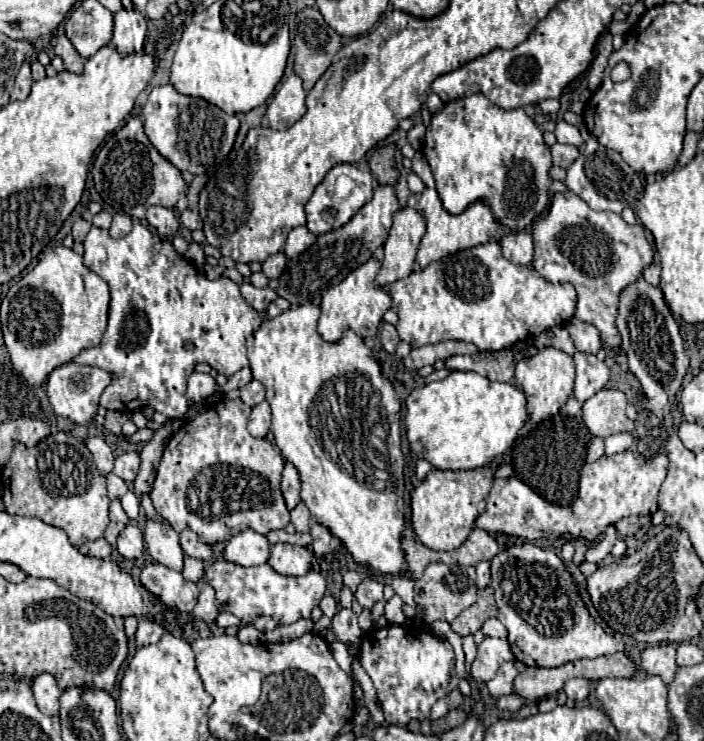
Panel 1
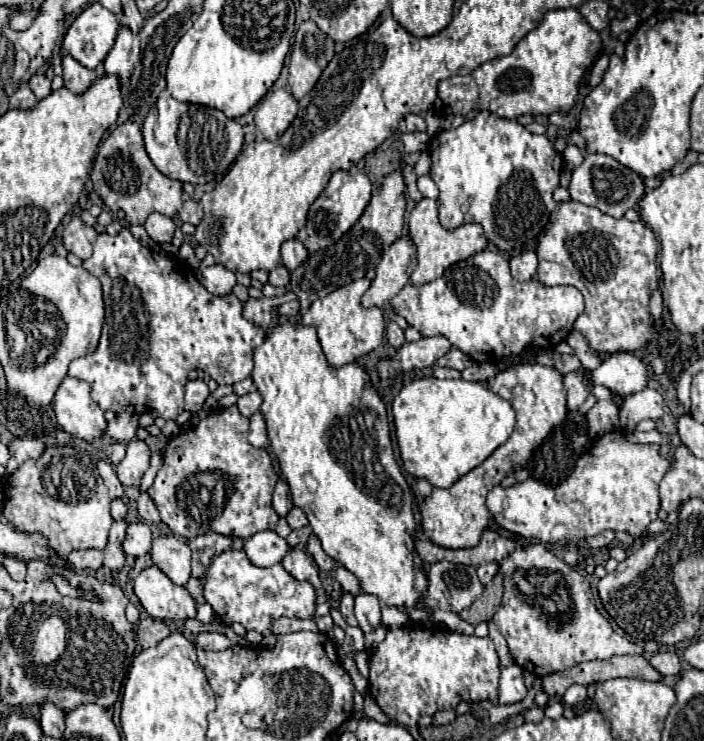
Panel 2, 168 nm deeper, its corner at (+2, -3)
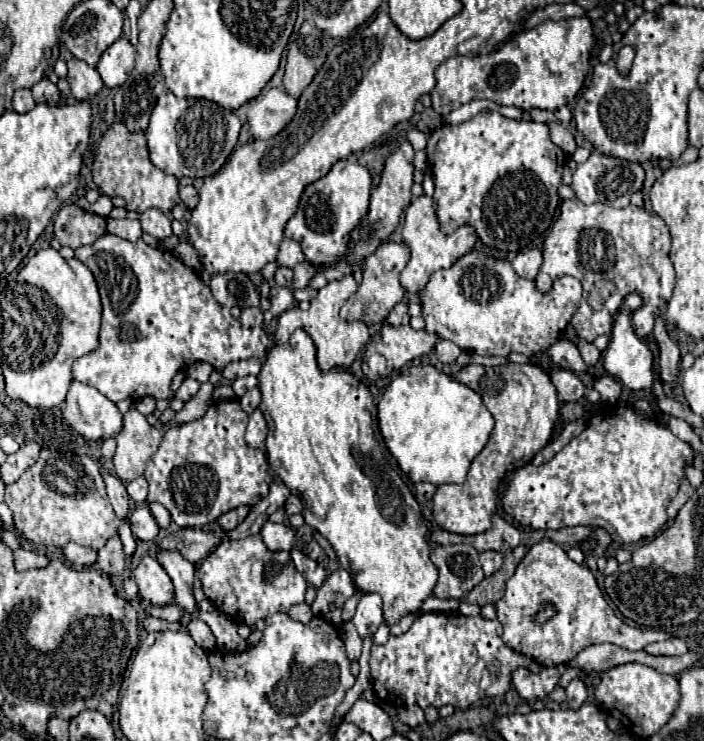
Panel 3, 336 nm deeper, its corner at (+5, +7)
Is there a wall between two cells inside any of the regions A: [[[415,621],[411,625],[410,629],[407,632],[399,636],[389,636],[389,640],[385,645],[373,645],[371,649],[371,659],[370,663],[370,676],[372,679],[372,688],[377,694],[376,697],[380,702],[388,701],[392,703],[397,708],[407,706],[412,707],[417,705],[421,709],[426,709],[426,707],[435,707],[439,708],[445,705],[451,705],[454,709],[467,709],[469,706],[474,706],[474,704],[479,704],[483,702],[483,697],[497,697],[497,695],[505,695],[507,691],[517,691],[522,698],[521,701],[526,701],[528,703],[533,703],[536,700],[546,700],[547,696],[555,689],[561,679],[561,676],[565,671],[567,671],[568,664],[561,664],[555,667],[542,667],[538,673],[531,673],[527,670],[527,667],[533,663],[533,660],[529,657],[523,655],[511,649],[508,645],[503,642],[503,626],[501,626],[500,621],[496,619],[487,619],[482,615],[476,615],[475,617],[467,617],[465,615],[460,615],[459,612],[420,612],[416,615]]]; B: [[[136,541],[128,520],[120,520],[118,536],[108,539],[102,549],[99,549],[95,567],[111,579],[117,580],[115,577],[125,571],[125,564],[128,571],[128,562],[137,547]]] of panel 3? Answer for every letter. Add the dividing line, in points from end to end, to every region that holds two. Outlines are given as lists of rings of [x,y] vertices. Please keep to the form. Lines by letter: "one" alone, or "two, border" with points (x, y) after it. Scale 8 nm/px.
A: two, border (526, 669), (519, 667), (511, 674), (513, 690)
B: two, border (118, 535), (122, 551), (128, 561)

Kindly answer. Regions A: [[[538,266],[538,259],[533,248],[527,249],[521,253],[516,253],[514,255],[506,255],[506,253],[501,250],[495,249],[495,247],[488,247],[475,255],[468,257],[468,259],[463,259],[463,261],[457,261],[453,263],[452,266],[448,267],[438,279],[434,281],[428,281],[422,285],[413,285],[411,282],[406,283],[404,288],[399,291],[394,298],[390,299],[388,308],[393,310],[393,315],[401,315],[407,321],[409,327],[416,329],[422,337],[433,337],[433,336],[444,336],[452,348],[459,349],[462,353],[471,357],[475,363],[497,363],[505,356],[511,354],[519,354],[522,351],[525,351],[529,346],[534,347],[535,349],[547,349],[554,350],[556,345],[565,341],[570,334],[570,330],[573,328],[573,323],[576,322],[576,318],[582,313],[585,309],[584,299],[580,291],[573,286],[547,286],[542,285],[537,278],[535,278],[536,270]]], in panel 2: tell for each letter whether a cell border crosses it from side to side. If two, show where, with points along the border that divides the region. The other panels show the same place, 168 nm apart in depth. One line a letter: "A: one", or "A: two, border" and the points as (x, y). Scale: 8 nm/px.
A: two, border (509, 257), (508, 268), (517, 280), (523, 281), (534, 278)

